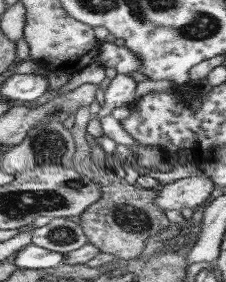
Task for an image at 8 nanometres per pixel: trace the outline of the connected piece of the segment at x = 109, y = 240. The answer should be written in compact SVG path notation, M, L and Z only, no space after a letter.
M85 105L74 113L73 126L69 129L75 137L77 150L73 157L73 169L94 181L103 184L103 196L80 216L80 225L84 228L87 240L96 245L101 252L111 254L116 259L138 259L146 248L148 238L155 236L162 229L168 228L169 222L162 210L154 206L154 198L159 191L132 186L124 178L113 174L113 170L104 168L101 171L94 165L92 149L88 145L88 121L92 119L90 107Z

